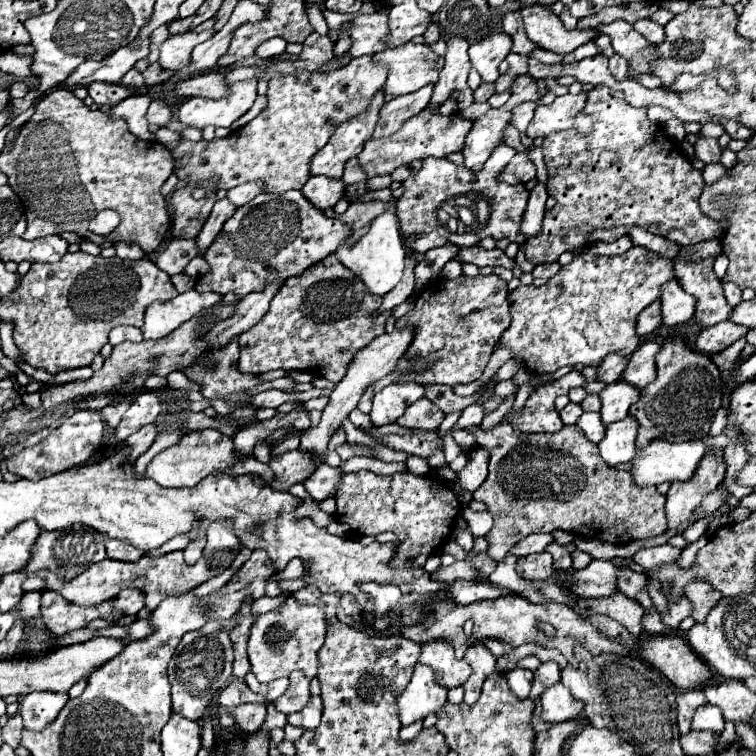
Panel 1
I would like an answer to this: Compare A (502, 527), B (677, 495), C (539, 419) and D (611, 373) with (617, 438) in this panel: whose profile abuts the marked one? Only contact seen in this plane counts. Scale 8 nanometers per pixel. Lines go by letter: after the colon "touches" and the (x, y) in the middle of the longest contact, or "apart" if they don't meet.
A: touches (601, 456)
B: apart
C: apart
D: apart

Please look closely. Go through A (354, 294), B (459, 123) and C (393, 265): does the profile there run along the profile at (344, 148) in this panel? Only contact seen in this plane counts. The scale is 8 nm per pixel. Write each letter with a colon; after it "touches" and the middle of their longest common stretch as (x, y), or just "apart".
A: apart
B: touches (363, 146)
C: apart

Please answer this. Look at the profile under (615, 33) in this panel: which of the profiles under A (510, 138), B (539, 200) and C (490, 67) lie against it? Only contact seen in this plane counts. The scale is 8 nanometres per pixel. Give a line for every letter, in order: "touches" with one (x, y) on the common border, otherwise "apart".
A: apart
B: apart
C: apart

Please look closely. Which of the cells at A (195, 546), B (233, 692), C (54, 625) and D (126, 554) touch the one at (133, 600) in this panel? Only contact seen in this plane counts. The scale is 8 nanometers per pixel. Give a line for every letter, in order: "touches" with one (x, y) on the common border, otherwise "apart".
A: apart
B: apart
C: touches (117, 608)
D: apart

